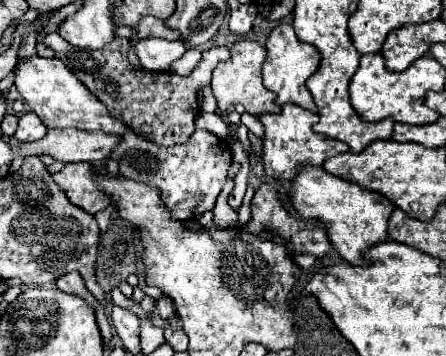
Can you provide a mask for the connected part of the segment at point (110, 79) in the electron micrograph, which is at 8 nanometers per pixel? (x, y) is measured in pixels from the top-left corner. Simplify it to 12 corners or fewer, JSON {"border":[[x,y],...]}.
{"border":[[128,38],[68,50],[70,72],[136,132],[184,144],[228,48],[186,78],[134,70]]}

